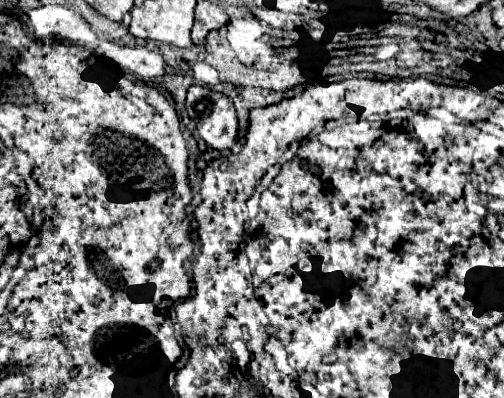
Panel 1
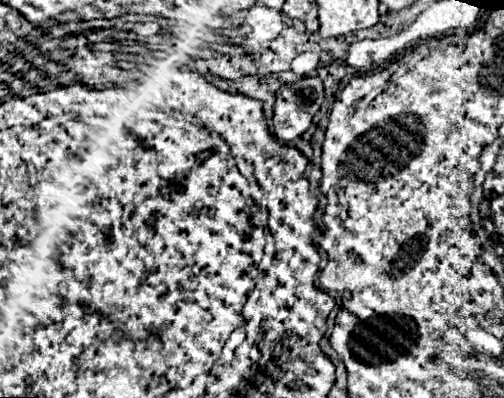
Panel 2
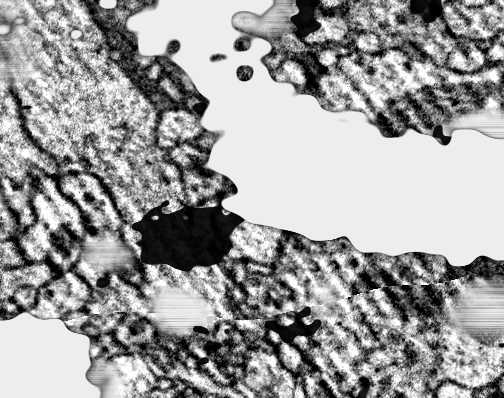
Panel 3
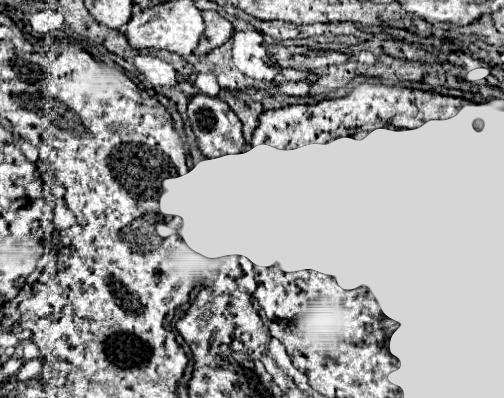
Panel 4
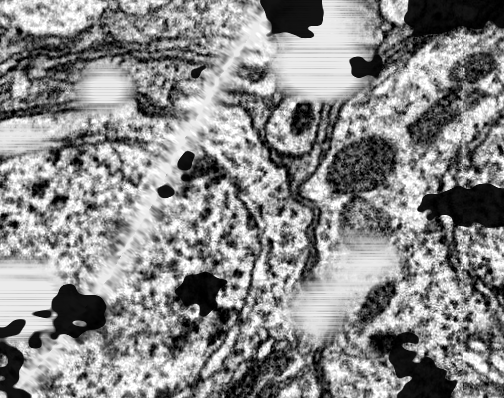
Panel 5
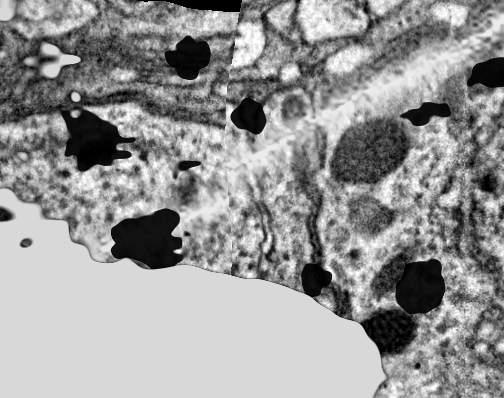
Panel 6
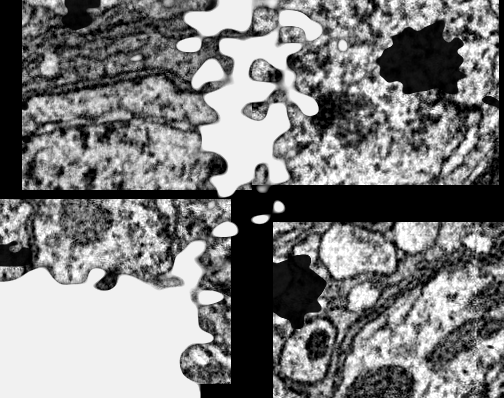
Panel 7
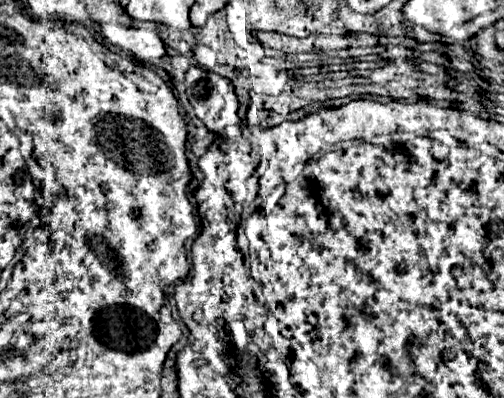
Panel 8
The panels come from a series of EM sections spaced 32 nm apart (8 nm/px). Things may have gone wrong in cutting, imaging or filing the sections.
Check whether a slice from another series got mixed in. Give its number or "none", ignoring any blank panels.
3

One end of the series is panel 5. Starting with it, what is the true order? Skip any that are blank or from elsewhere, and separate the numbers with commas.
5, 7, 4, 6, 8, 1, 2

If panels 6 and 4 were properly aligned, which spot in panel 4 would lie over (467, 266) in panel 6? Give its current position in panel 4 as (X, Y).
(45, 284)

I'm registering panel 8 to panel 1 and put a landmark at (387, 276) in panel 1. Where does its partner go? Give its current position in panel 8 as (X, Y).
(389, 296)

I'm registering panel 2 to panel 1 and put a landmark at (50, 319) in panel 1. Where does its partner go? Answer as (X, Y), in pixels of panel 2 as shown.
(458, 311)

